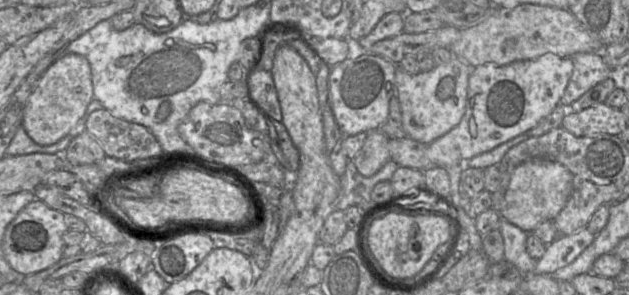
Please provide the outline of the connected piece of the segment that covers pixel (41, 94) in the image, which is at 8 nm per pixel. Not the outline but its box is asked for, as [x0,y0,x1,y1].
[22,52,93,146]

